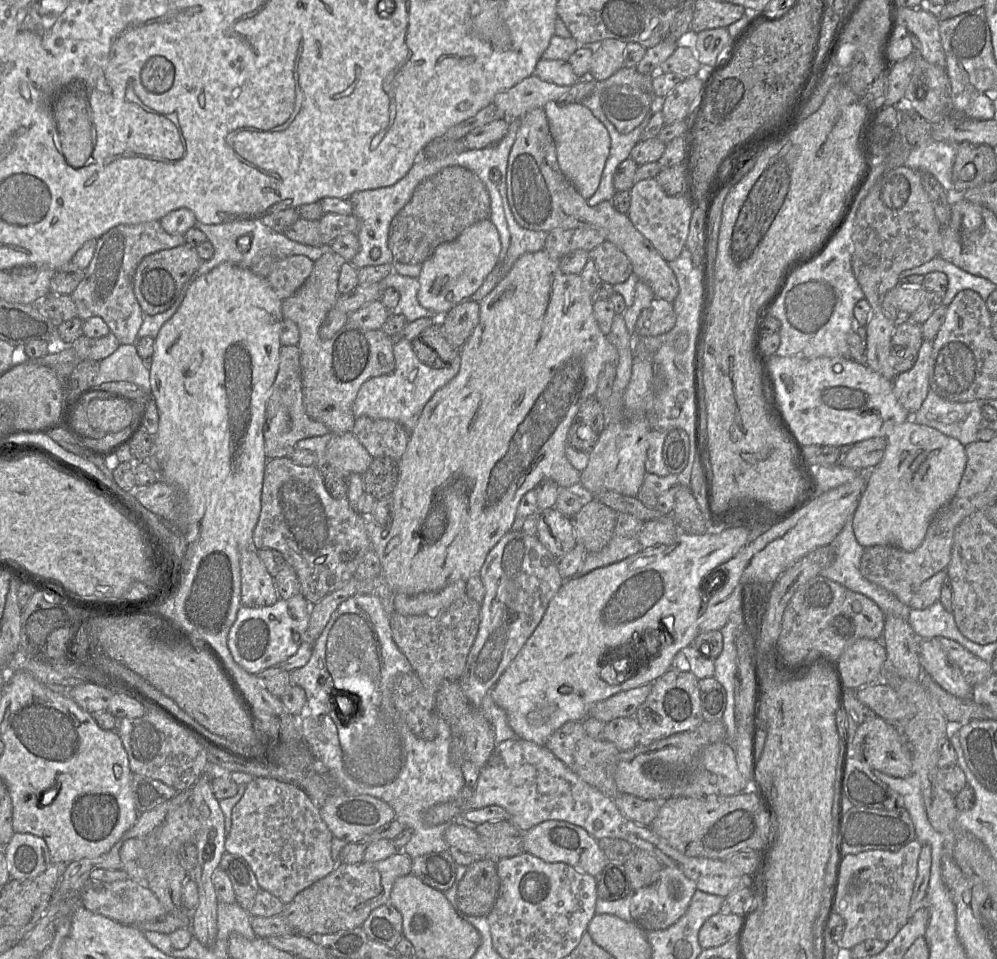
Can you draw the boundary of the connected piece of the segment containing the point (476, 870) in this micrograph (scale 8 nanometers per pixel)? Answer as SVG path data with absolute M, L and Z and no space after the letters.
M486 858L475 861L459 883L457 905L471 916L487 916L499 895L500 879L496 863Z

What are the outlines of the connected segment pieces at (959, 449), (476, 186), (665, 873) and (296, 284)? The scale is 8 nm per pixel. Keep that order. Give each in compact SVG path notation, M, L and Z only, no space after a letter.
M912 417L896 426L886 440L881 462L868 473L866 488L853 516L853 532L857 542L864 548L891 545L911 552L924 540L937 511L956 494L967 463L966 451L958 440L945 436L936 429L918 425L912 421Z
M461 166L445 167L423 180L414 190L410 201L392 219L388 246L394 262L421 265L440 244L455 240L466 228L478 221L490 219L490 215L490 196L481 179Z
M663 866L654 883L634 892L630 903L633 921L644 931L666 929L685 913L696 890L694 882L682 872L672 867Z
M304 255L286 257L276 262L266 280L283 301L293 295L308 279L314 262Z

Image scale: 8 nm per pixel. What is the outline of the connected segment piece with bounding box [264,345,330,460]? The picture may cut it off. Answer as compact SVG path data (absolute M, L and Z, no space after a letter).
M297 345L282 346L280 351L280 364L278 374L270 392L270 397L266 405L265 424L264 424L264 442L265 453L269 459L290 457L299 440L313 436L323 436L330 433L325 424L313 420L306 413L303 403L302 377L300 365L300 350Z

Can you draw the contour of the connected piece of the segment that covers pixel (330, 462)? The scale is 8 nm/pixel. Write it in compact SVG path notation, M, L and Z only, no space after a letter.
M353 432L332 434L326 446L325 464L343 477L352 473L363 474L372 461L372 456Z

